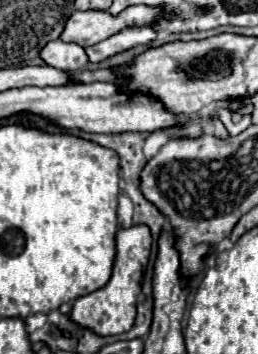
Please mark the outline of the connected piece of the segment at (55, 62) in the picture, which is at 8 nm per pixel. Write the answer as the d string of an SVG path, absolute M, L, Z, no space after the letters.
M53 40L39 52L39 58L45 64L51 64L51 68L63 68L63 72L75 72L89 64L87 54L77 44L67 44L61 40Z

